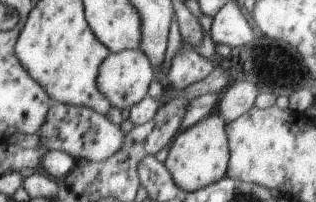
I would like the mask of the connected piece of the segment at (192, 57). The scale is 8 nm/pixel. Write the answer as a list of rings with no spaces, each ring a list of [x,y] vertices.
[[[182,43],[172,58],[168,80],[176,90],[184,89],[194,82],[207,78],[216,64],[212,59],[203,58],[189,43]]]

